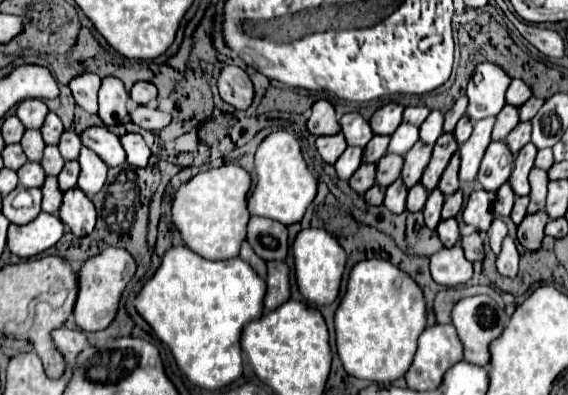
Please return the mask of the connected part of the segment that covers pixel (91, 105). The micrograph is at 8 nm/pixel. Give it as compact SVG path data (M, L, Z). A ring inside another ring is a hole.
M83 73L71 79L69 89L77 101L79 107L83 107L89 113L97 113L97 91L101 85L101 77L95 73Z

